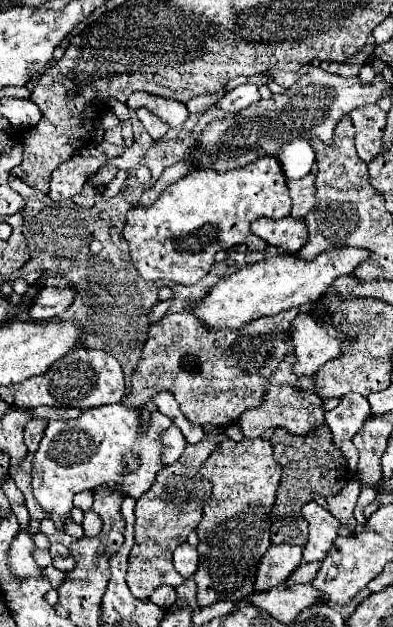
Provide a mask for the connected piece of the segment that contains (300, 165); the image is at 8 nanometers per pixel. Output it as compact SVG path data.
M294 139L292 143L286 143L286 147L282 147L278 155L278 161L282 165L286 179L306 177L314 165L314 151L310 141Z

